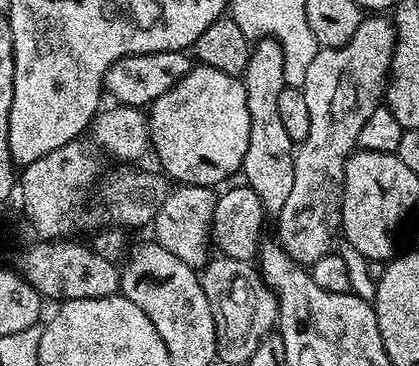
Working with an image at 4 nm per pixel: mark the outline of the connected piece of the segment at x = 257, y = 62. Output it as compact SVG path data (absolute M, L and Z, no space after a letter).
M261 38L251 45L252 57L248 63L248 71L244 80L246 90L246 107L250 110L250 142L246 146L244 155L244 166L242 176L245 176L247 187L258 194L258 198L263 202L265 209L269 213L276 214L282 206L286 206L286 198L290 195L290 190L294 186L294 158L296 148L290 134L286 134L286 126L282 122L282 117L278 114L278 97L282 95L282 90L286 87L284 75L286 74L286 64L284 62L284 51L277 40Z

